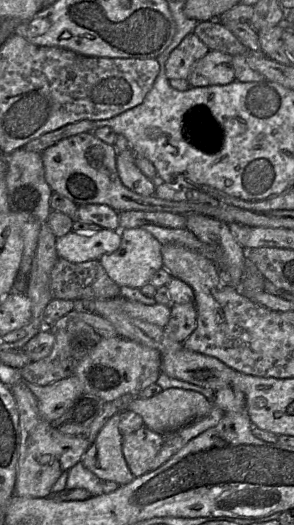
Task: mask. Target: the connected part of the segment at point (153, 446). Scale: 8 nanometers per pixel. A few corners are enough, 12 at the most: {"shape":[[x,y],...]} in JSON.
{"shape":[[144,425],[123,436],[137,480],[154,472],[163,434]]}

